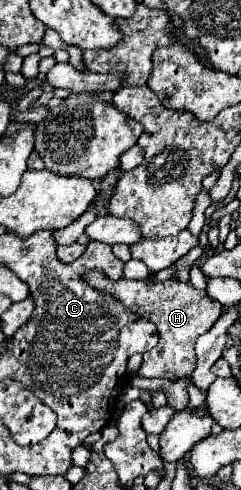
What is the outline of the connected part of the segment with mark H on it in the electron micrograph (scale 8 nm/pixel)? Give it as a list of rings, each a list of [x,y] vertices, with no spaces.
[[[89,270],[89,274],[85,274],[85,282],[89,282],[89,286],[97,286],[99,290],[105,290],[105,294],[113,294],[113,298],[119,298],[125,308],[129,308],[135,314],[141,314],[143,318],[149,318],[149,322],[157,326],[159,344],[151,352],[143,354],[143,364],[137,372],[139,376],[179,380],[179,378],[189,378],[189,374],[193,374],[193,366],[197,364],[197,354],[193,350],[195,340],[210,330],[221,316],[223,306],[219,302],[205,294],[193,298],[191,286],[179,280],[147,284],[145,280],[123,278],[115,282],[105,278],[101,270]]]

